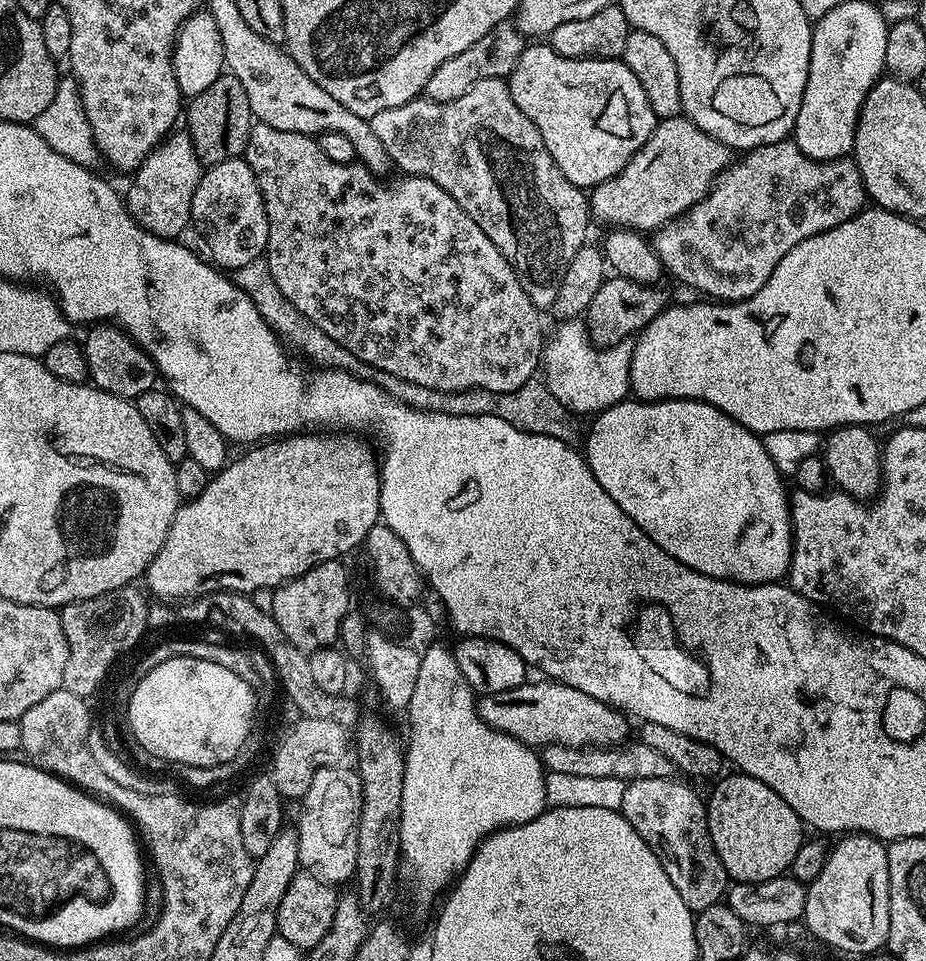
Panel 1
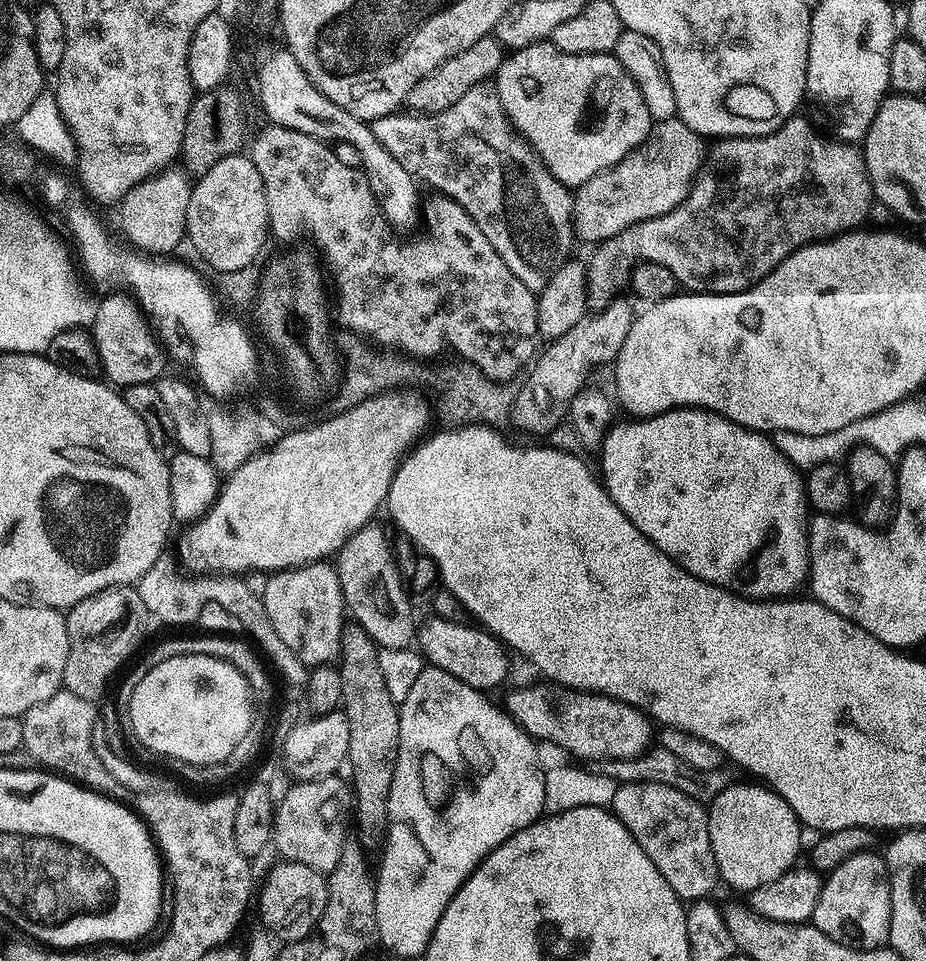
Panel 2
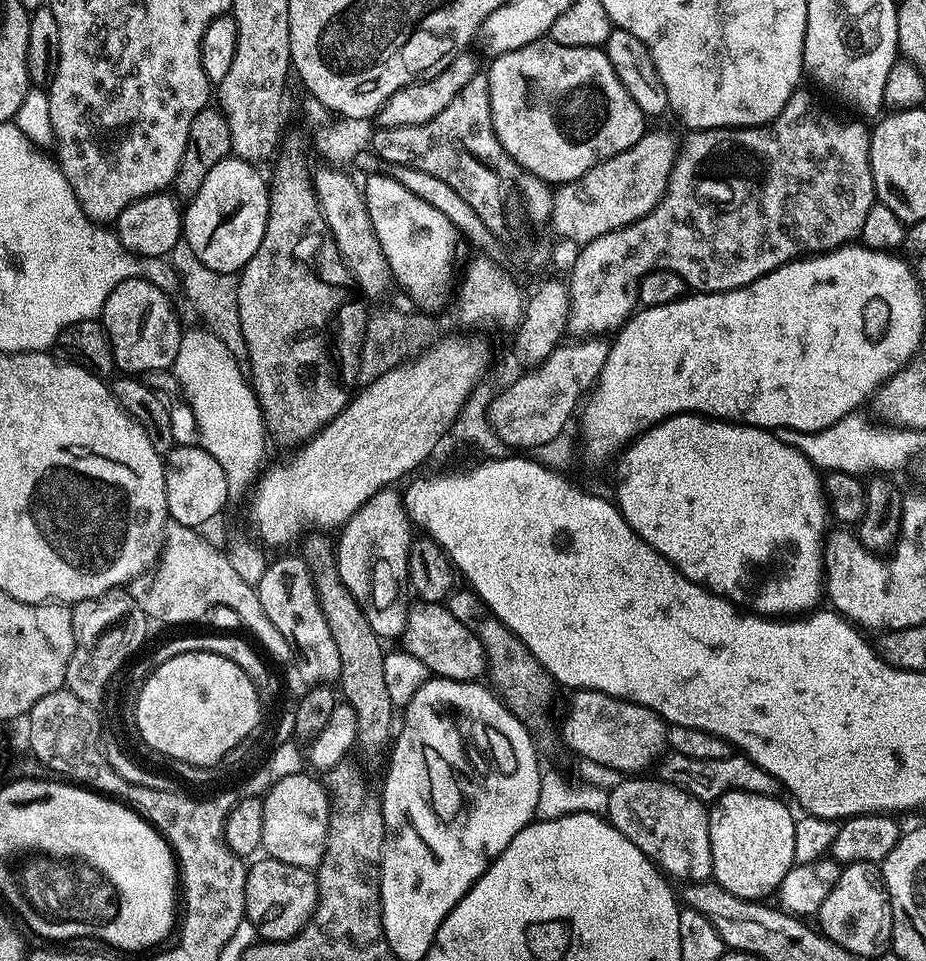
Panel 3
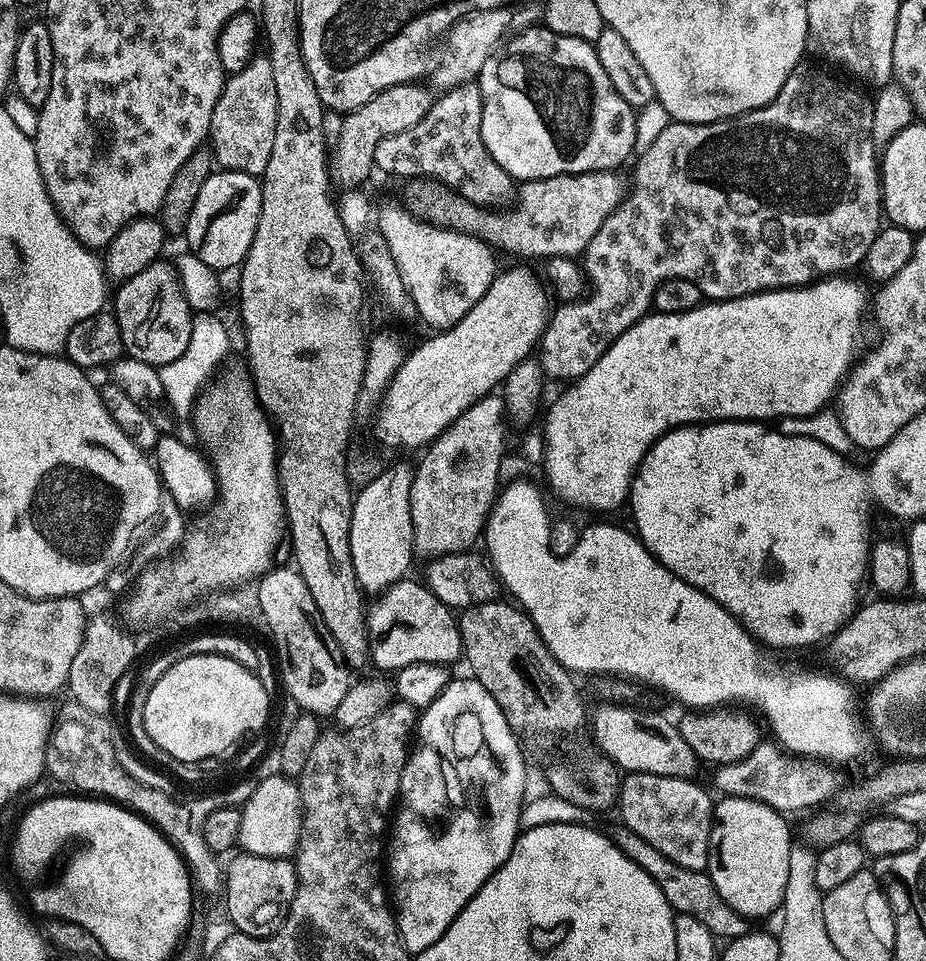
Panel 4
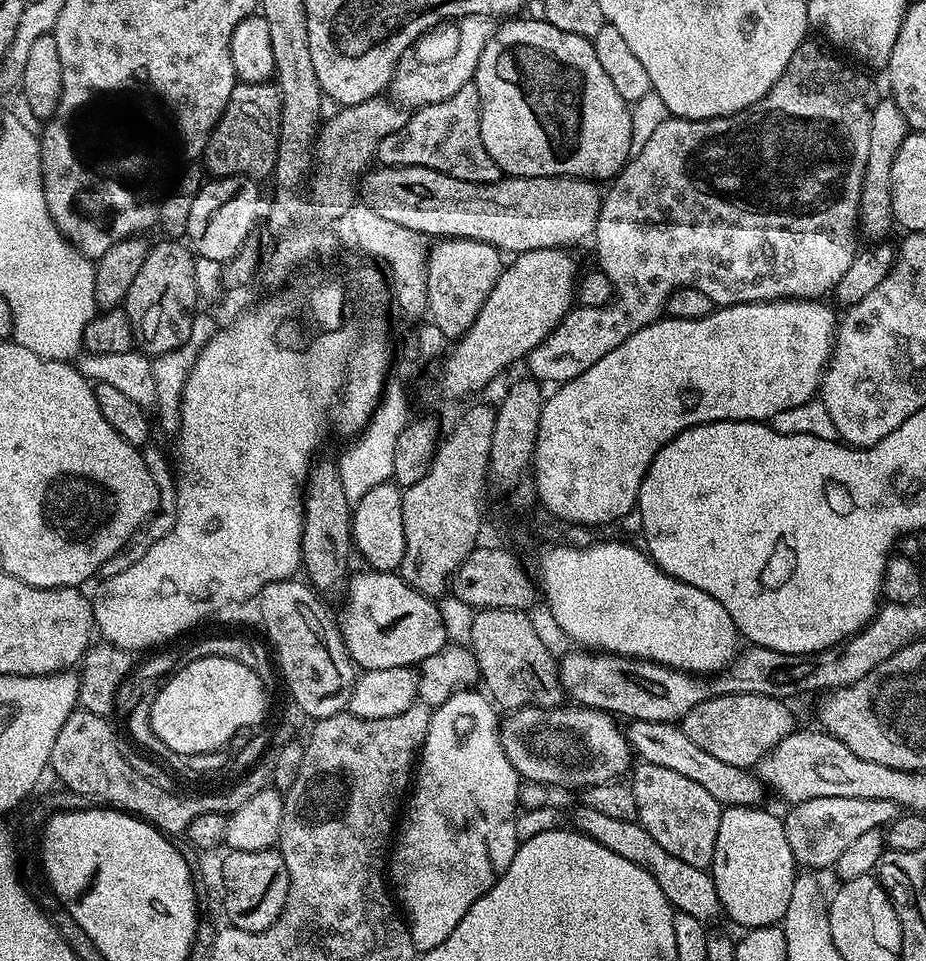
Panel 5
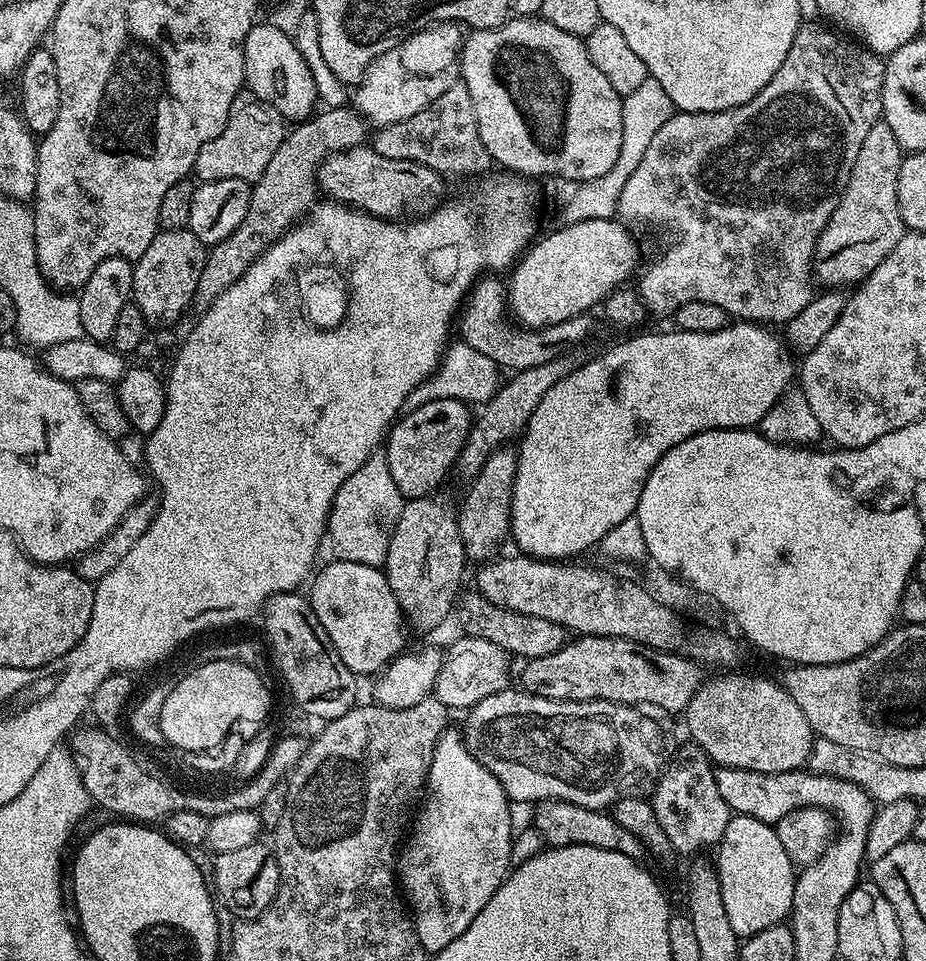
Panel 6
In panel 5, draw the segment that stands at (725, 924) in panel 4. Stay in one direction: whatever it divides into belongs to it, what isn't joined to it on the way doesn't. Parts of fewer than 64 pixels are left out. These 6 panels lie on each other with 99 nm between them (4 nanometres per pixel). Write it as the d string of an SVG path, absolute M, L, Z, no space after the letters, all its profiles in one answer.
M578 806L572 812L571 827L575 831L584 833L585 836L594 838L598 846L614 850L614 854L626 858L626 862L642 866L642 870L646 870L646 874L650 874L650 878L658 882L658 890L666 894L666 898L672 903L676 912L685 912L705 922L721 919L720 899L712 881L711 871L690 866L690 862L682 862L682 858L674 858L674 854L662 850L662 846L658 846L658 842L654 842L654 838L650 838L650 834L646 834L646 830L636 820L622 821L620 818L603 815L597 810Z

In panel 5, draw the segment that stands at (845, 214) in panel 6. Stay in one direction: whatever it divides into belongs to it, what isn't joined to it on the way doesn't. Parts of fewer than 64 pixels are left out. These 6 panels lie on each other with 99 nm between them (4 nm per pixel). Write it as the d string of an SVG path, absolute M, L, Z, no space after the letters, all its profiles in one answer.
M890 98L877 99L876 105L872 107L870 118L870 154L868 165L864 171L864 185L860 195L860 215L858 217L858 228L861 233L869 236L869 241L880 242L891 228L894 228L892 219L892 171L894 170L894 157L898 154L898 146L909 134L908 123L898 110L898 106Z

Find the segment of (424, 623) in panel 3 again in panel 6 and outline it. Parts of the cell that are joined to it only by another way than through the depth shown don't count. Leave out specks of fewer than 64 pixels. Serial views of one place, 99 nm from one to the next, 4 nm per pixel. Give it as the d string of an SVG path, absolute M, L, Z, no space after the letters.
M337 559L331 563L311 577L312 589L306 592L308 601L318 622L322 622L322 630L326 630L330 642L334 642L338 658L346 662L351 672L379 673L405 647L404 611L398 606L398 598L394 598L394 590L390 590L390 582L379 567Z

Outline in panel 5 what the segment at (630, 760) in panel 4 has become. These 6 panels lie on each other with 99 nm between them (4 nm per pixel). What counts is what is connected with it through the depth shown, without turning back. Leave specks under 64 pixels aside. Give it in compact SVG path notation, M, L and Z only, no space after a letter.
M633 720L627 727L628 747L643 763L666 766L666 770L675 770L678 774L693 779L698 782L698 786L710 790L710 794L714 794L721 806L751 808L763 801L760 799L763 798L765 789L745 769L730 766L730 762L722 762L714 758L714 754L699 748L695 742L690 742L679 723Z

